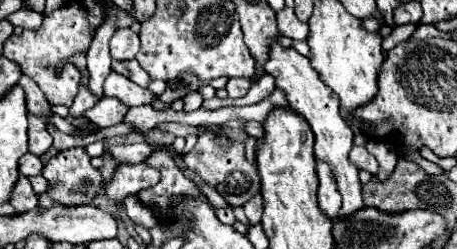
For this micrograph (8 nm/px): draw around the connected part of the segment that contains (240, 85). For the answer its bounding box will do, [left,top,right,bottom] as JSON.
[225,77,251,99]

